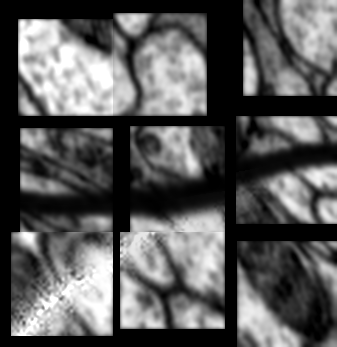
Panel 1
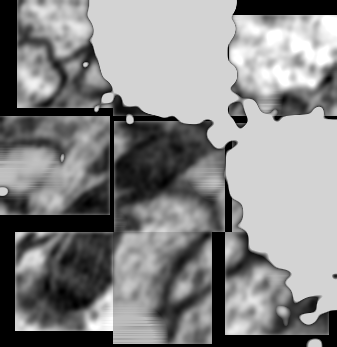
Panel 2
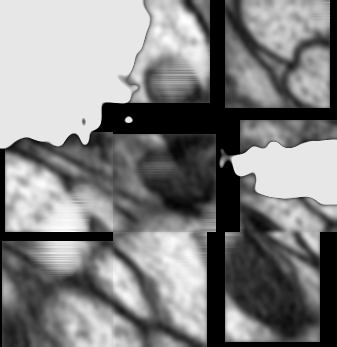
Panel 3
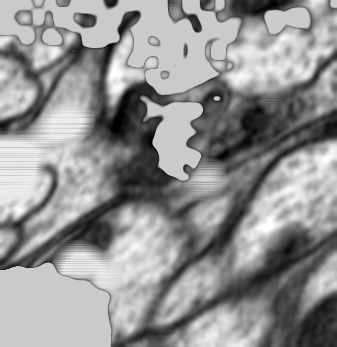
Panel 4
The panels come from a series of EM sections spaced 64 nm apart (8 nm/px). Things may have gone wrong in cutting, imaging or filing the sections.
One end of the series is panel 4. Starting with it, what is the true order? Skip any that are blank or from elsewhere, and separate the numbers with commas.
4, 1, 3, 2

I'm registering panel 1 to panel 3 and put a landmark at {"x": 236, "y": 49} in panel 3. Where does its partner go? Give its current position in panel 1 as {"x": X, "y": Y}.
{"x": 273, "y": 57}

